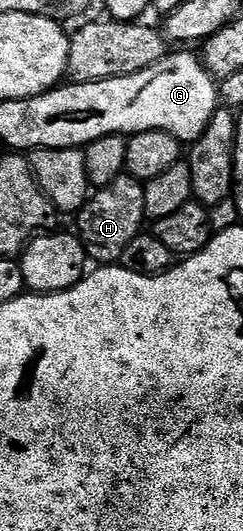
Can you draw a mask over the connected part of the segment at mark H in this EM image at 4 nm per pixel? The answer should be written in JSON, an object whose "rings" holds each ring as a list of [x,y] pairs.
{"rings":[[[126,172],[111,180],[111,184],[94,189],[85,201],[85,205],[77,211],[75,230],[82,244],[85,245],[86,255],[92,261],[94,258],[94,263],[120,263],[127,244],[131,244],[131,240],[135,240],[135,236],[142,233],[144,226],[141,225],[146,225],[147,222],[143,208],[144,191],[145,183]]]}

